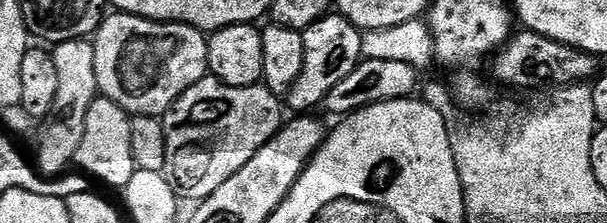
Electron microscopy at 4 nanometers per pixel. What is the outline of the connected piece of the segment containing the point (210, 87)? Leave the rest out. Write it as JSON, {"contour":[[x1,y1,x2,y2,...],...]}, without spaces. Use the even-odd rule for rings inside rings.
{"contour":[[211,75,203,77,194,87,187,89,174,102,162,120,166,131,166,163,163,175,181,202,199,203,214,195,230,175,238,175,266,142,279,133,285,124,285,106,277,94,272,93,264,84,250,87,230,87]]}

